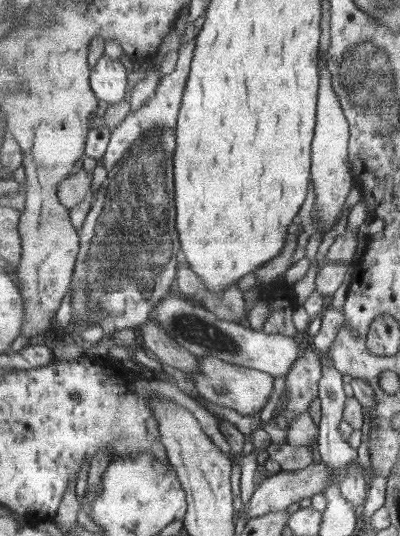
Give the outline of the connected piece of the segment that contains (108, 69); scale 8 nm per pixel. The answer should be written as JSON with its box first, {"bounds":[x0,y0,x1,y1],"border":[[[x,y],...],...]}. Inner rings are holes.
{"bounds":[90,56,127,105],"border":[[[101,56],[92,68],[90,84],[97,99],[109,105],[117,105],[125,98],[127,92],[127,70],[119,59]]]}

